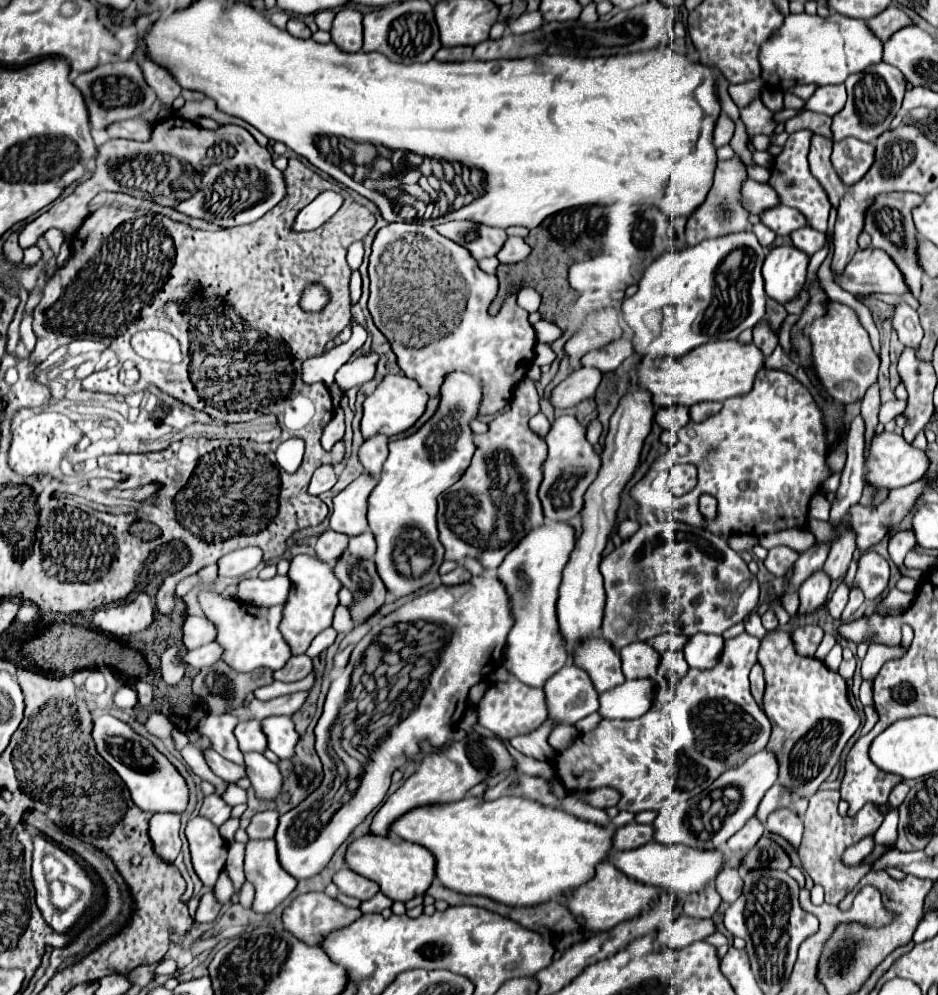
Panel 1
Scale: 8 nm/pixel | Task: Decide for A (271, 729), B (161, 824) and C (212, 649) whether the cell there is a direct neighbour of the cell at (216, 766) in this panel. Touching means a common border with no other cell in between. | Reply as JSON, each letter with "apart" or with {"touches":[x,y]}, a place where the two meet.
{"A":"apart","B":"apart","C":"apart"}

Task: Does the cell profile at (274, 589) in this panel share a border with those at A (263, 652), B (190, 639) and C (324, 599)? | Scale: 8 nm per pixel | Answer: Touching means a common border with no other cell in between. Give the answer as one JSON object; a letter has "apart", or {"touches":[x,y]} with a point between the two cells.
{"A":{"touches":[258,606]},"B":"apart","C":{"touches":[290,588]}}

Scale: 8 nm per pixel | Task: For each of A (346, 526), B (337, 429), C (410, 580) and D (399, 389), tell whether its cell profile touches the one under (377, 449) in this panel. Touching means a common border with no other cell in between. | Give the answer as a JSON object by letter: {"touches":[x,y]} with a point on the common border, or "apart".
{"A":{"touches":[370,475]},"B":"apart","C":{"touches":[384,461]},"D":{"touches":[377,434]}}

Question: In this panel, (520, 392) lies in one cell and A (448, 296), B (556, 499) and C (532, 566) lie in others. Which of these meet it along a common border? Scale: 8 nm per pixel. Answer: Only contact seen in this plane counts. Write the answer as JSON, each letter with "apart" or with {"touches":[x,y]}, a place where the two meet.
{"A":{"touches":[514,387]},"B":{"touches":[542,479]},"C":{"touches":[516,544]}}

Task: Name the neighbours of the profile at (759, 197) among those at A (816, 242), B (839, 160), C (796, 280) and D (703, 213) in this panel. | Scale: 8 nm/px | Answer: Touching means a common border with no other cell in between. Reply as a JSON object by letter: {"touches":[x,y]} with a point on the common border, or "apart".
{"A":"apart","B":"apart","C":"apart","D":{"touches":[740,197]}}

